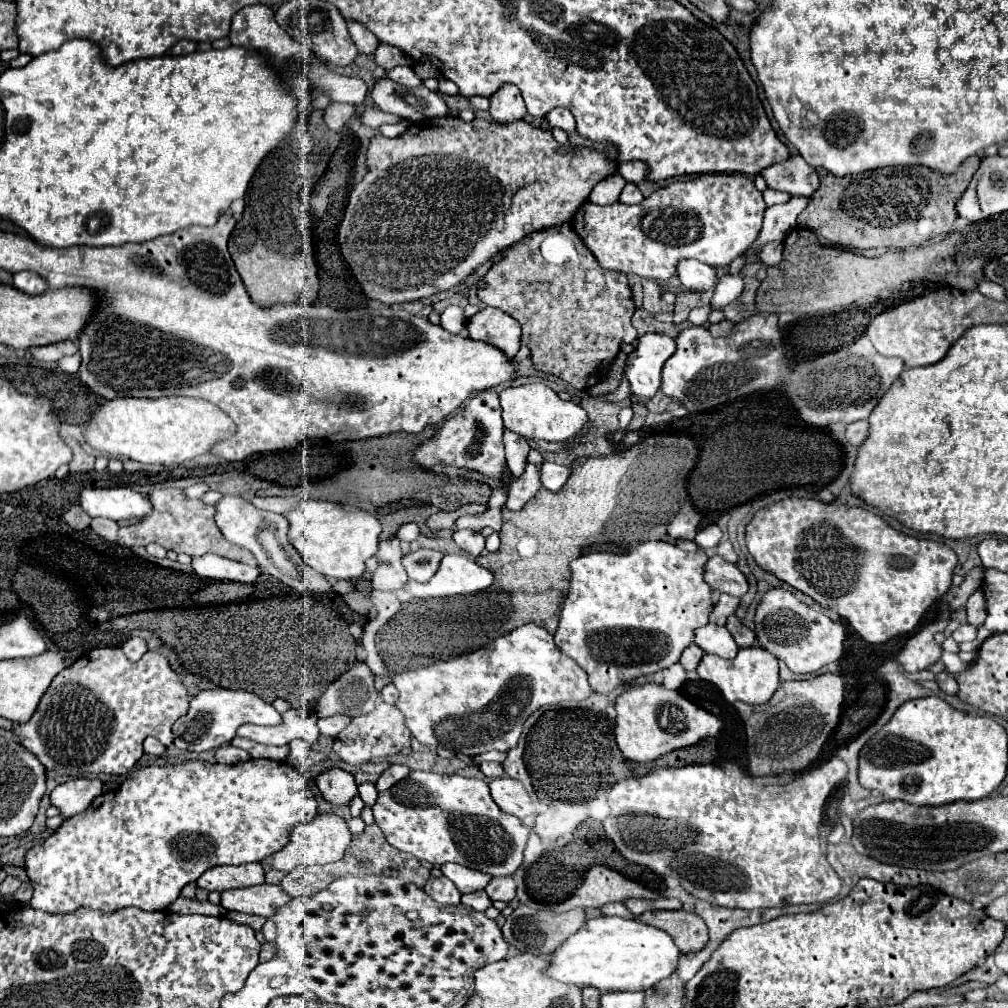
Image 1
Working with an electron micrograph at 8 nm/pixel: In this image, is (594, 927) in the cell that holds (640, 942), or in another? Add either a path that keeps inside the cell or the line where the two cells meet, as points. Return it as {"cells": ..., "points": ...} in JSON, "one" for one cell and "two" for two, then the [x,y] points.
{"cells":"one","points":[[616,930]]}

